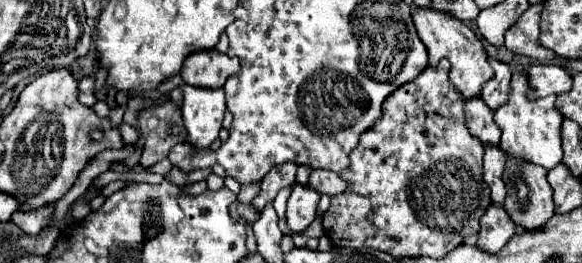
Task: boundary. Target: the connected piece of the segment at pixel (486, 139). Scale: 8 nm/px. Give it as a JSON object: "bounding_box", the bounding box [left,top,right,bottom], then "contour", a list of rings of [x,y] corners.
{"bounding_box":[465,97,499,145],"contour":[[[471,97],[469,101],[465,101],[465,119],[469,125],[469,131],[481,139],[483,145],[497,145],[499,143],[499,129],[493,121],[493,113],[489,111],[489,107],[485,105],[485,101],[481,97]]]}

